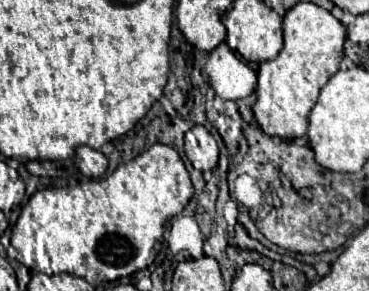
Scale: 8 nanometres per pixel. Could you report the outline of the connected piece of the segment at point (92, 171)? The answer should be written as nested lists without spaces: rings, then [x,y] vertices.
[[[80,146],[76,150],[74,162],[80,173],[88,178],[100,178],[108,168],[108,158],[90,146]]]

